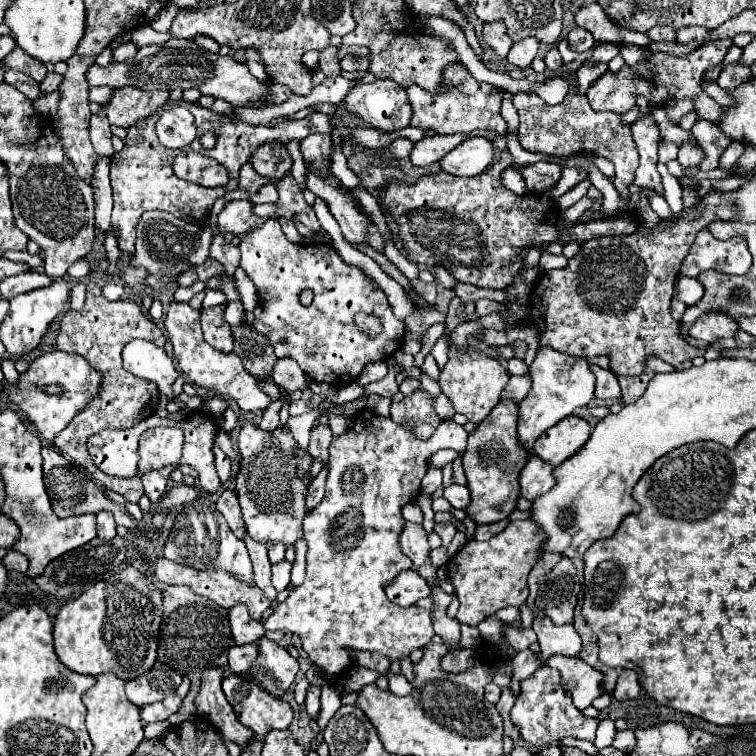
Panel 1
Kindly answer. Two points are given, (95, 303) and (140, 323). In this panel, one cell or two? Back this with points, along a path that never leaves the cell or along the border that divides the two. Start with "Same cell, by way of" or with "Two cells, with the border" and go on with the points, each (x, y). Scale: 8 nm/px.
Same cell, by way of (142, 320)

